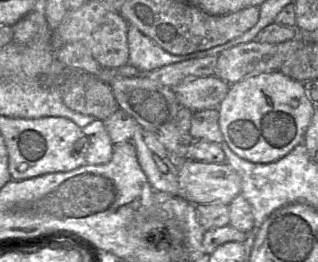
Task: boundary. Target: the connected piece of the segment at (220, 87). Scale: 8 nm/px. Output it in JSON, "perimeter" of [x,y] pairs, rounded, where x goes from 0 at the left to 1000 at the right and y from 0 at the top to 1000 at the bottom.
{"perimeter":[[[679,290],[585,302],[547,336],[569,408],[607,431],[682,412],[714,363],[726,321]]]}

